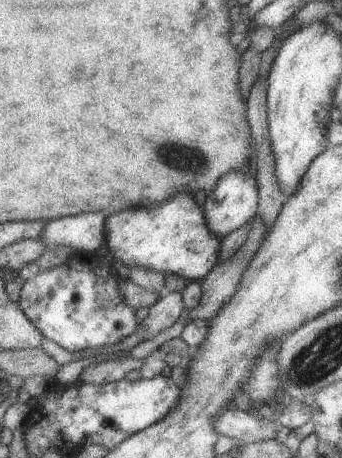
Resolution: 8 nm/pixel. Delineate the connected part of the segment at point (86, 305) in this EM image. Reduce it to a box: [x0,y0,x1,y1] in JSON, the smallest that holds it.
[20,252,141,351]

